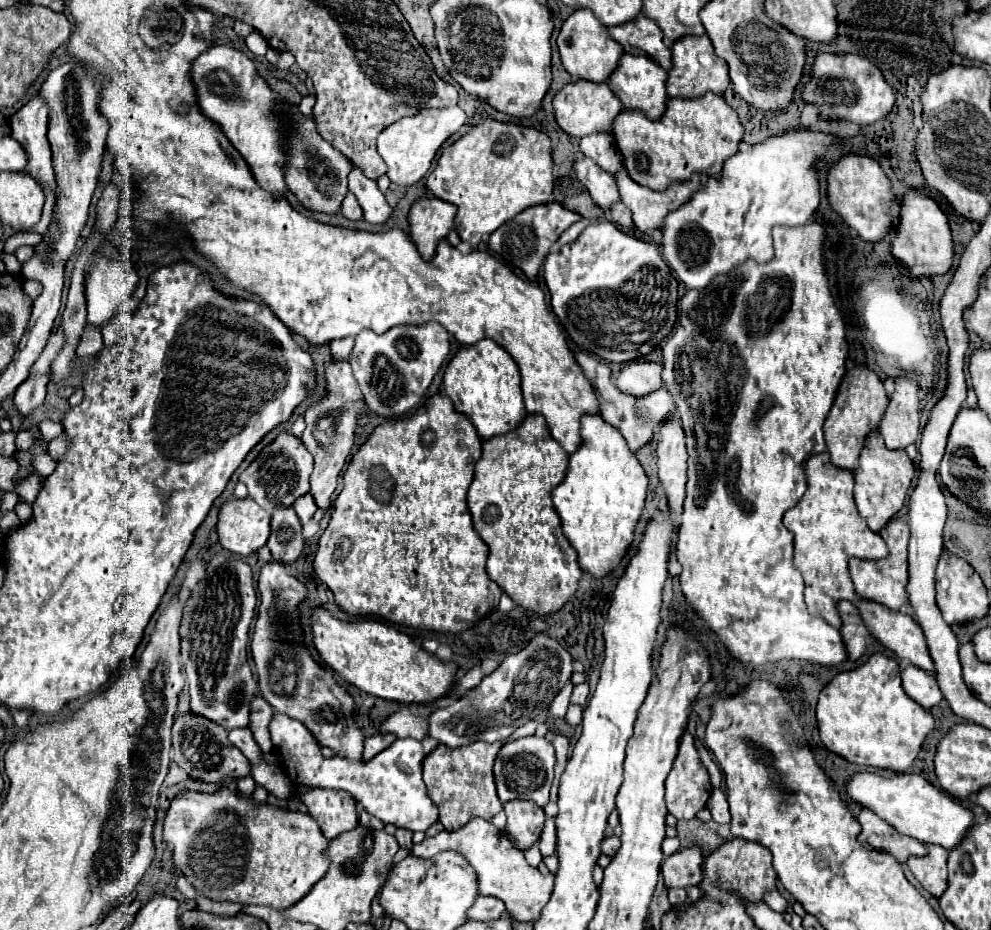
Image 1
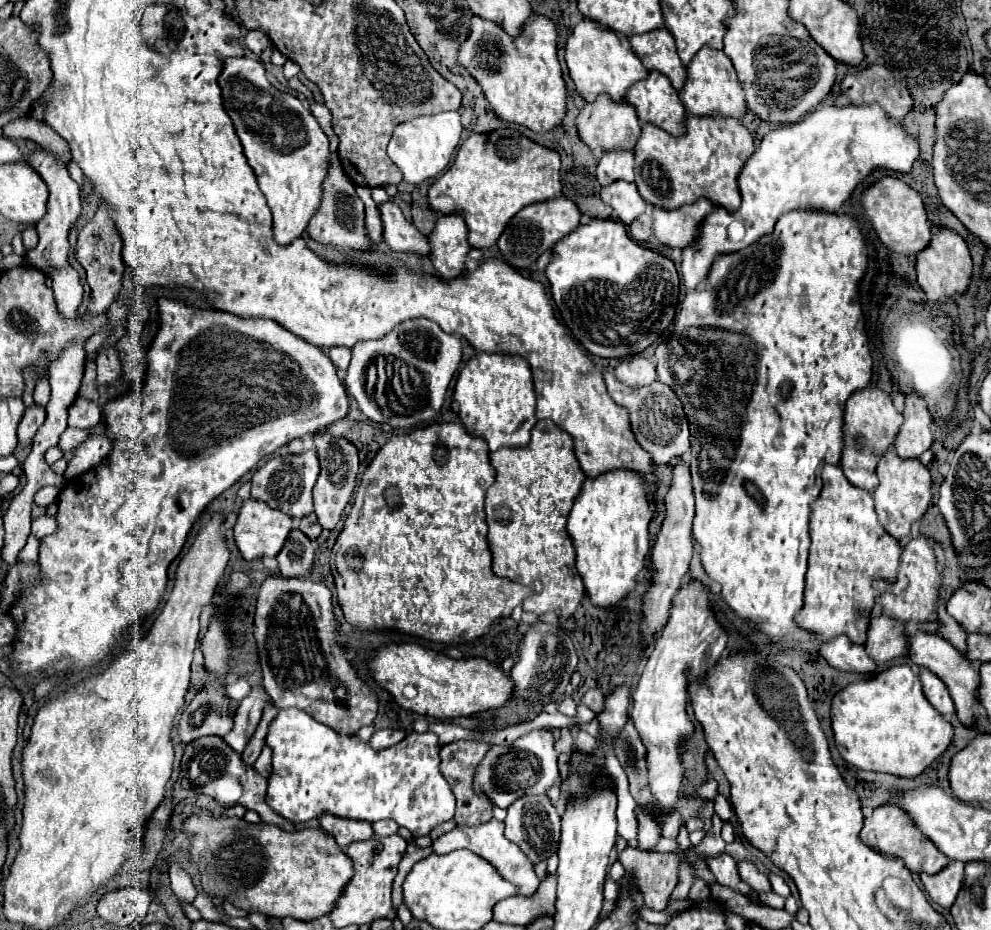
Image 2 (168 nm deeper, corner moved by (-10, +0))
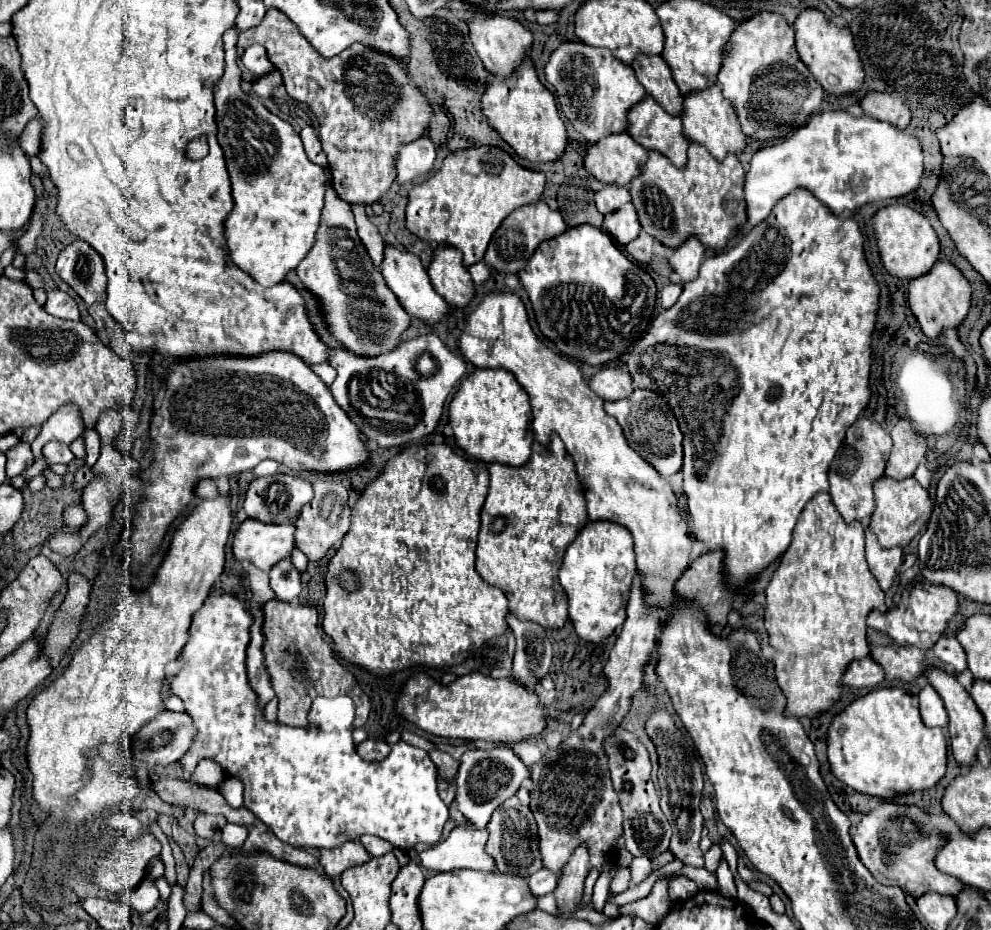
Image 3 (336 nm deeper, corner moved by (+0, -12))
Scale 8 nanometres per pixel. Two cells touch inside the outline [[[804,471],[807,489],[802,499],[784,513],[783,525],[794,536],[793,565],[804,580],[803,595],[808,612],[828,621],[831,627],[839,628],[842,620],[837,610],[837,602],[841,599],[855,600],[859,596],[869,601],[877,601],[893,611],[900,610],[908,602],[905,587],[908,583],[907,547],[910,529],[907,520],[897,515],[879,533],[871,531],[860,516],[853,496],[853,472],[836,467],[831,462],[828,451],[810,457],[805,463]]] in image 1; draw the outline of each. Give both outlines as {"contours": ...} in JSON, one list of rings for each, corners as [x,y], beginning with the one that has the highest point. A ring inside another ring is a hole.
{"contours":[[[[828,451],[810,457],[804,471],[807,489],[802,499],[784,513],[783,525],[794,536],[793,565],[804,580],[803,595],[808,612],[828,621],[831,627],[839,628],[842,620],[837,602],[857,598],[849,574],[850,556],[879,560],[888,555],[888,548],[882,536],[871,531],[859,514],[853,496],[853,472],[836,467]]],[[[897,515],[893,520],[889,520],[879,534],[886,543],[888,555],[879,560],[866,560],[850,556],[848,561],[849,574],[857,596],[869,599],[869,601],[877,601],[893,611],[898,611],[902,605],[908,602],[905,587],[908,583],[907,547],[910,529],[907,520]]]]}

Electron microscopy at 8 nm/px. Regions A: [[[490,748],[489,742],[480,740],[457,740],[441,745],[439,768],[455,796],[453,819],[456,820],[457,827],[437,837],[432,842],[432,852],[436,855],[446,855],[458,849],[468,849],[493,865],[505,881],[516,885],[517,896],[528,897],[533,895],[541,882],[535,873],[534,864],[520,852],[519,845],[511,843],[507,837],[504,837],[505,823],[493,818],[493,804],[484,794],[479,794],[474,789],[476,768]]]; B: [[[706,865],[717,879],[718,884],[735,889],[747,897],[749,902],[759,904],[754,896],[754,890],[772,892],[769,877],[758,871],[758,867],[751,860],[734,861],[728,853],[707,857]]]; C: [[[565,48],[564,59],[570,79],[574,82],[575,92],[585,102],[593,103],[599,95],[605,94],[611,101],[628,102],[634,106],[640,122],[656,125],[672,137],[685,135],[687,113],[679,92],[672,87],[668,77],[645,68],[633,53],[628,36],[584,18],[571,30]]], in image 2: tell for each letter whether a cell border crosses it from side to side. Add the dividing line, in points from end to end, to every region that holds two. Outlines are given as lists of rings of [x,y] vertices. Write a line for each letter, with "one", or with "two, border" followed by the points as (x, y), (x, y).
A: two, border (492, 818), (476, 825), (457, 826)
B: two, border (737, 862), (736, 869), (738, 875), (753, 891)
C: two, border (651, 72), (638, 82), (635, 82), (625, 92), (625, 101)

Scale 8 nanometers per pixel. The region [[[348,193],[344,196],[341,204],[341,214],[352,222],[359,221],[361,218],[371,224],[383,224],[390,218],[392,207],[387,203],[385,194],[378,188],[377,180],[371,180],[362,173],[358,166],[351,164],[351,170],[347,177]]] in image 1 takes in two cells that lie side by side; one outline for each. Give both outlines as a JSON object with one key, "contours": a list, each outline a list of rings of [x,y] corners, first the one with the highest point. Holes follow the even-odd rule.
{"contours":[[[[351,164],[347,181],[348,190],[355,195],[362,209],[363,219],[371,224],[383,224],[390,218],[393,209],[378,188],[377,180],[366,177],[358,166]]],[[[348,191],[348,193],[344,196],[340,213],[352,222],[359,221],[363,218],[362,209],[358,203],[358,200],[356,200],[355,195],[351,191]]]]}

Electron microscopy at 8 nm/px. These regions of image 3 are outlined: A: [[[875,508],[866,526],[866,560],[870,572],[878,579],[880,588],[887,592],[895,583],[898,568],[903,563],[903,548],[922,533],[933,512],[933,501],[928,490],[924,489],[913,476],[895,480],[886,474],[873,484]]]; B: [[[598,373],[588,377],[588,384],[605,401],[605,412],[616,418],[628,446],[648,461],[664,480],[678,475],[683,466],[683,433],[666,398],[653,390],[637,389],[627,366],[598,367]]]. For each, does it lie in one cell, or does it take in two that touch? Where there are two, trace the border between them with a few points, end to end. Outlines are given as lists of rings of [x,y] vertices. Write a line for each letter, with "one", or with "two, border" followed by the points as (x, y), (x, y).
A: two, border (867, 528), (884, 548), (902, 548)
B: two, border (635, 388), (624, 398), (605, 402)

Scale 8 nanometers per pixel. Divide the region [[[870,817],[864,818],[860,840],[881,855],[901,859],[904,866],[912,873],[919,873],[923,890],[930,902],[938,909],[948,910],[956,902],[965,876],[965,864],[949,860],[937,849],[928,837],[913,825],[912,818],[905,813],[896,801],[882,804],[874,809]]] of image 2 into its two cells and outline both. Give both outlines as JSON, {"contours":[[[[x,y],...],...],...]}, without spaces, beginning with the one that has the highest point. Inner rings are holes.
{"contours":[[[[896,801],[882,804],[873,812],[870,817],[864,818],[860,840],[874,849],[876,853],[893,857],[893,859],[901,859],[908,871],[917,874],[934,875],[950,864],[948,857],[944,856],[944,853],[941,853],[936,845],[932,844],[932,841],[913,825],[912,818],[899,807]]],[[[950,860],[950,864],[934,875],[921,873],[923,890],[930,902],[938,909],[948,910],[956,902],[958,892],[962,888],[965,876],[965,864]]]]}

